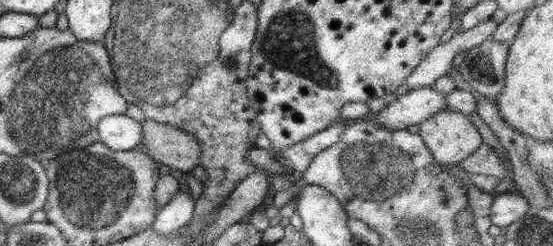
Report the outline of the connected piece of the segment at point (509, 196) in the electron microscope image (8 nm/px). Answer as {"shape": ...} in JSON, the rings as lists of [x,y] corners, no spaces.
{"shape":[[[507,191],[493,197],[491,222],[506,228],[524,217],[529,210],[529,201],[518,191]]]}

